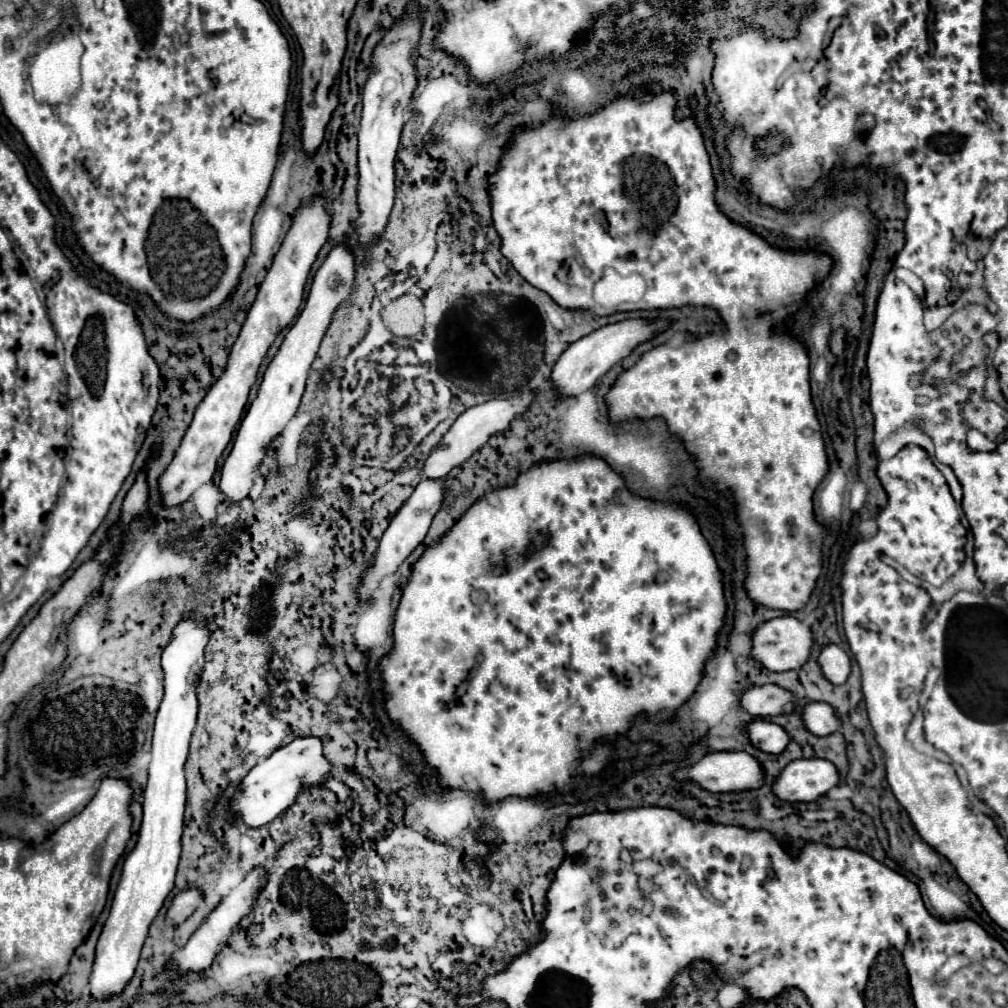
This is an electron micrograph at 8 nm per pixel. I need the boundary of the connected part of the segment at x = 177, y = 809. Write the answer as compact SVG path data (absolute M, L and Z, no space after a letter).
M185 619L175 627L173 641L163 651L161 665L165 671L165 697L157 711L153 731L149 781L143 793L143 821L137 845L123 861L123 871L113 897L111 913L97 943L97 957L91 973L91 995L95 999L107 999L111 995L117 995L131 981L149 925L157 917L175 883L185 809L183 765L187 759L189 739L197 721L195 687L199 683L199 675L205 663L203 657L205 645L207 631L195 619Z

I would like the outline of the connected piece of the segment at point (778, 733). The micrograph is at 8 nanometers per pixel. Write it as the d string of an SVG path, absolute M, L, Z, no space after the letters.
M751 721L747 725L747 729L749 729L749 735L751 735L751 743L765 753L779 755L791 743L789 733L781 725L775 725L775 723L769 723L769 721Z

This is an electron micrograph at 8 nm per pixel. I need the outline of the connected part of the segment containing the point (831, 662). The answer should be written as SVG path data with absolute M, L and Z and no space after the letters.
M827 645L819 655L819 665L823 675L835 685L843 685L851 675L851 659L839 645Z

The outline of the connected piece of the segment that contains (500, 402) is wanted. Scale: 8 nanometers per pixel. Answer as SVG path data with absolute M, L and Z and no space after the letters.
M523 391L511 399L491 399L487 403L467 409L463 415L459 415L459 419L443 435L441 443L437 447L433 447L433 451L429 453L429 457L423 465L423 475L427 479L445 479L455 467L463 465L473 453L477 453L489 441L491 435L505 431L515 417L523 415L531 407L533 399L535 399L535 391Z

